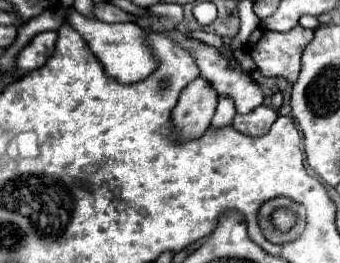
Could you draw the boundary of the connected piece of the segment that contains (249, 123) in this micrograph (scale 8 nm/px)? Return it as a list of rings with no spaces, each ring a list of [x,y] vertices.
[[[258,106],[258,108],[254,108],[254,112],[248,112],[244,116],[244,128],[260,128],[260,134],[266,134],[276,118],[278,118],[278,114],[272,108]]]

